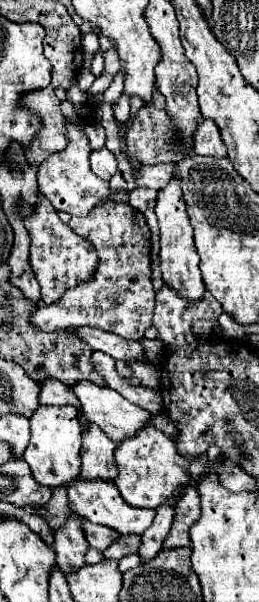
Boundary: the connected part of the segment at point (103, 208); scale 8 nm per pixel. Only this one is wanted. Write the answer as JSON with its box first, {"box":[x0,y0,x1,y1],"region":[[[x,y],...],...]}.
{"box":[30,200,154,340],"region":[[[106,200],[100,202],[94,212],[90,212],[84,218],[76,218],[72,216],[68,226],[88,238],[96,252],[98,252],[98,266],[94,272],[94,278],[90,278],[90,282],[82,282],[70,290],[66,290],[66,294],[58,300],[52,302],[50,306],[40,306],[30,314],[30,324],[38,330],[44,332],[54,332],[54,330],[64,330],[70,326],[92,326],[92,328],[100,328],[112,334],[118,334],[126,340],[142,340],[144,332],[152,326],[152,312],[154,312],[154,286],[150,280],[150,228],[146,224],[146,218],[140,210],[136,210],[130,204],[118,202],[118,200]]]}

